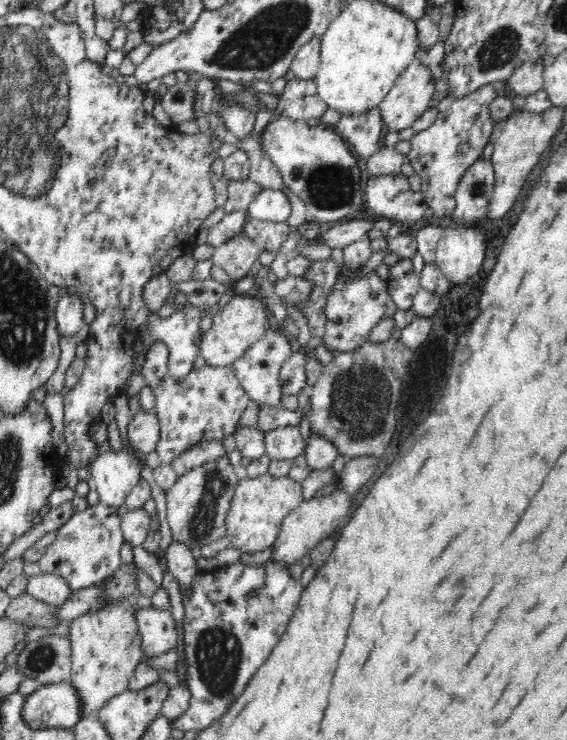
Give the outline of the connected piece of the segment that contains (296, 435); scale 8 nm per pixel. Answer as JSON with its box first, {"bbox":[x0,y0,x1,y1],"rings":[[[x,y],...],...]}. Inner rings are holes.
{"bbox":[264,426,305,460],"rings":[[[299,426],[275,428],[264,433],[265,452],[271,459],[292,460],[305,450]]]}

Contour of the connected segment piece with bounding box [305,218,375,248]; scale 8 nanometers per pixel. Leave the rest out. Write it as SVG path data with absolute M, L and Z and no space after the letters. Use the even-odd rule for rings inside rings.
M355 218L343 224L321 232L315 239L305 241L306 243L323 242L330 248L344 248L359 238L367 238L368 231L373 228L375 221Z

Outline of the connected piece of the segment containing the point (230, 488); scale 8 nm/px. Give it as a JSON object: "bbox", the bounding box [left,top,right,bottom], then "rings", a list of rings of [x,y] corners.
{"bbox":[166,455,241,549],"rings":[[[227,455],[210,461],[209,463],[201,464],[200,466],[187,471],[166,491],[166,509],[168,523],[172,530],[174,542],[182,542],[193,549],[195,547],[204,547],[213,542],[217,542],[222,537],[227,535],[226,518],[228,510],[230,510],[231,498],[234,496],[236,486],[239,482],[241,469],[234,470],[230,465],[230,460]]]}

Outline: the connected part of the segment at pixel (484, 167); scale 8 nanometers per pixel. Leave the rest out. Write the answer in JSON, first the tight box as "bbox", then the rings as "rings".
{"bbox":[451,156,495,226],"rings":[[[481,156],[468,168],[455,192],[455,209],[451,214],[458,226],[487,216],[495,175],[493,164]]]}

